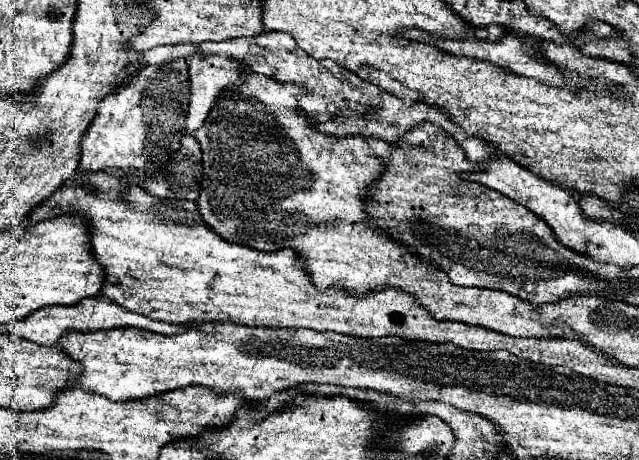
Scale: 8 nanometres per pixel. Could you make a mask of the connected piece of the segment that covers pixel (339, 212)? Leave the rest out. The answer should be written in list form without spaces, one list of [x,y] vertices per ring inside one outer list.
[[[250,71],[246,73],[242,85],[232,85],[218,95],[206,123],[190,133],[200,143],[204,165],[196,205],[206,225],[210,225],[218,237],[236,245],[250,245],[258,251],[294,249],[294,253],[298,253],[298,257],[304,261],[304,269],[318,291],[340,285],[344,293],[362,297],[366,293],[394,287],[410,293],[418,305],[422,305],[438,321],[460,321],[510,337],[560,337],[570,331],[566,325],[548,329],[534,319],[520,319],[514,313],[520,299],[512,297],[510,293],[452,285],[446,273],[428,265],[406,247],[386,237],[382,247],[372,245],[370,241],[378,231],[364,211],[366,205],[362,203],[360,193],[380,177],[382,163],[368,157],[368,151],[360,145],[360,137],[322,135],[298,107],[298,95],[310,95],[310,89],[304,85],[276,83],[274,79]]]

